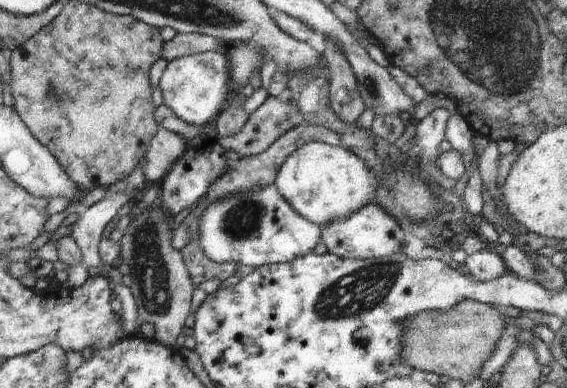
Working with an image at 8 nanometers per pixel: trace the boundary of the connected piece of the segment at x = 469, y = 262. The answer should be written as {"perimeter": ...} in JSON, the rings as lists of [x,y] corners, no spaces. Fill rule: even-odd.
{"perimeter":[[[488,248],[468,255],[464,263],[475,281],[486,282],[507,273],[505,262],[500,253]]]}

